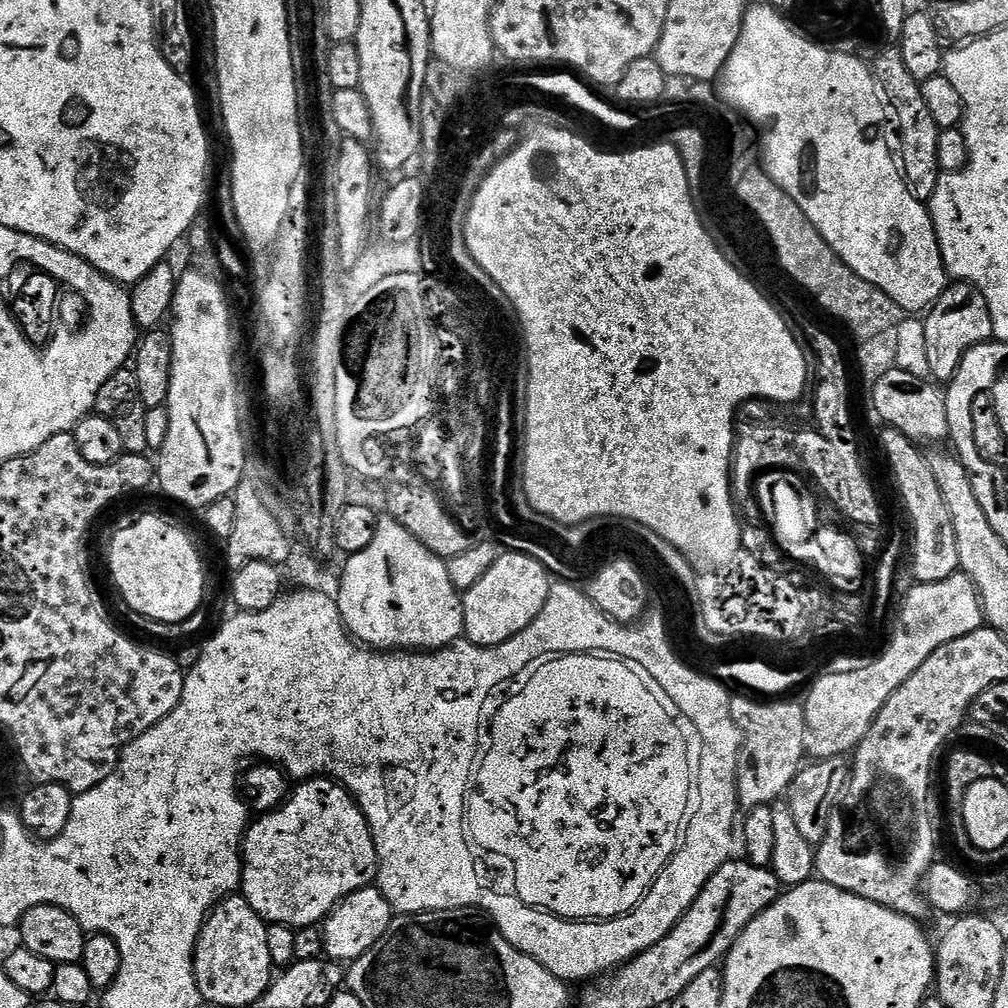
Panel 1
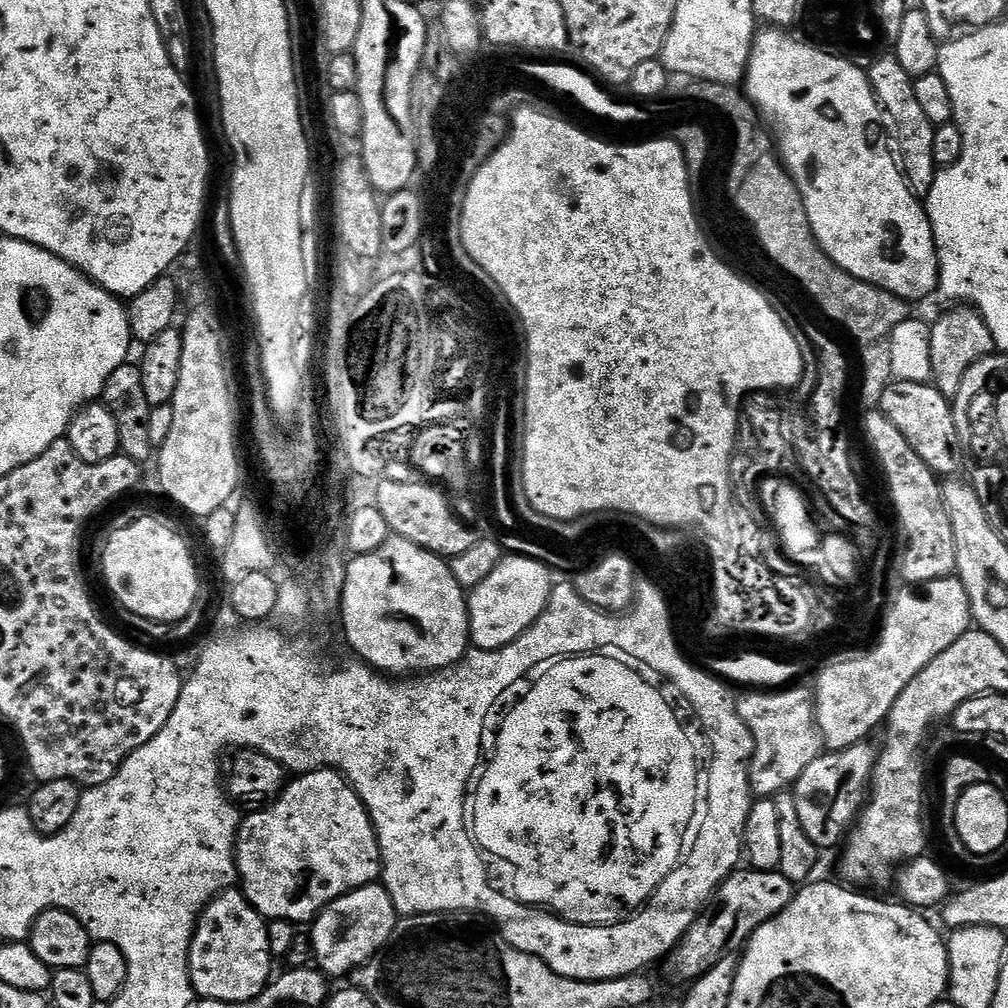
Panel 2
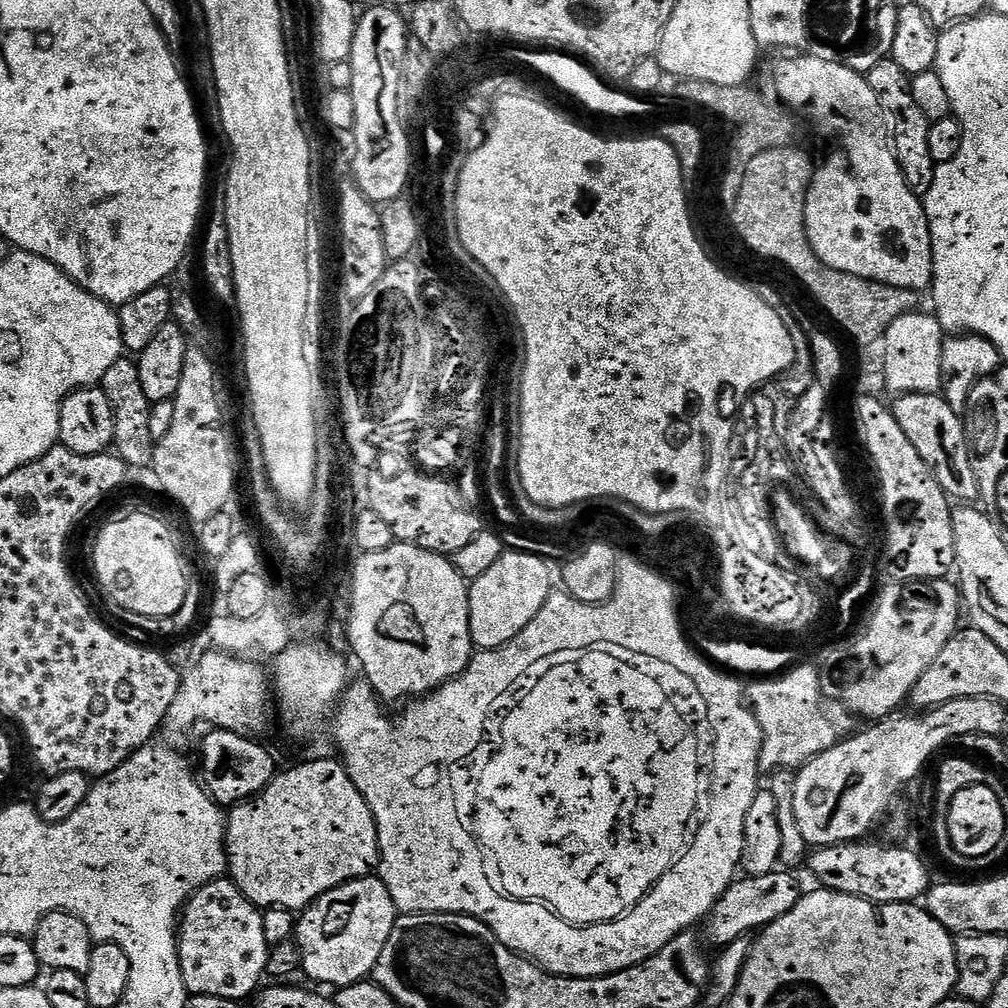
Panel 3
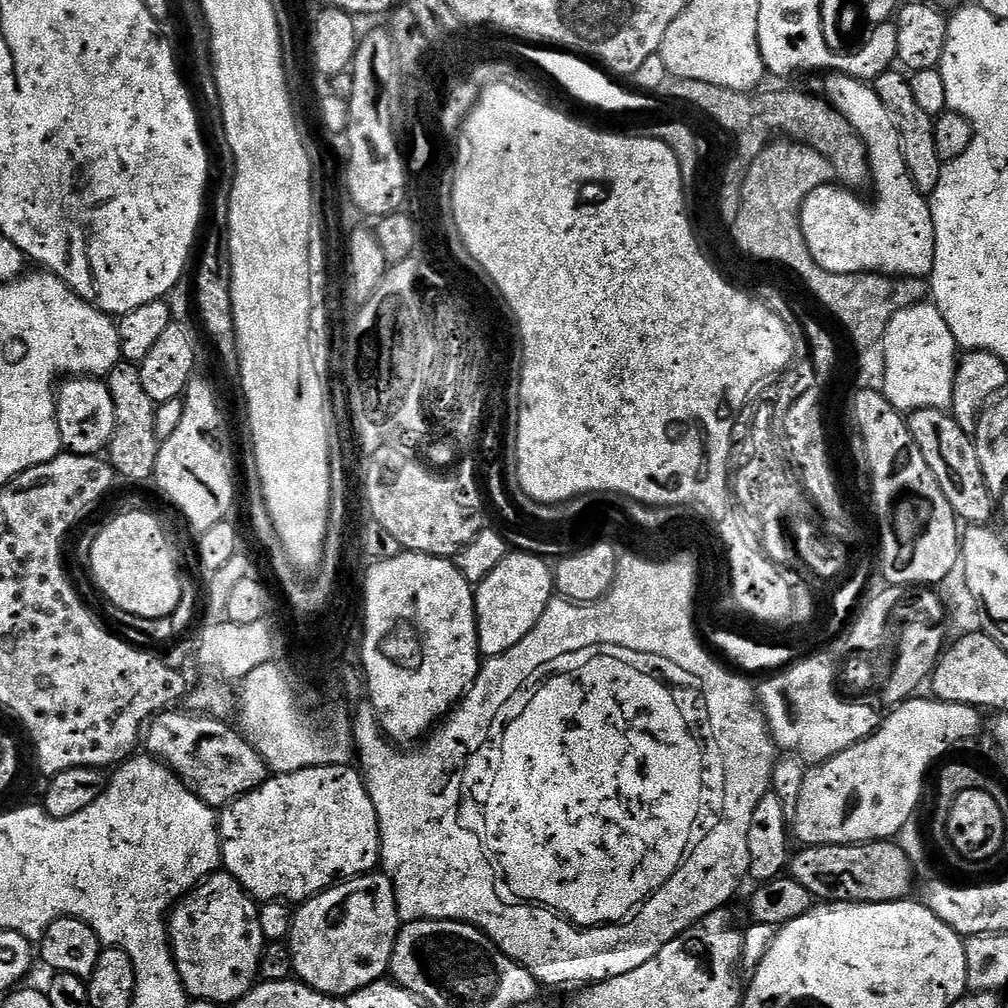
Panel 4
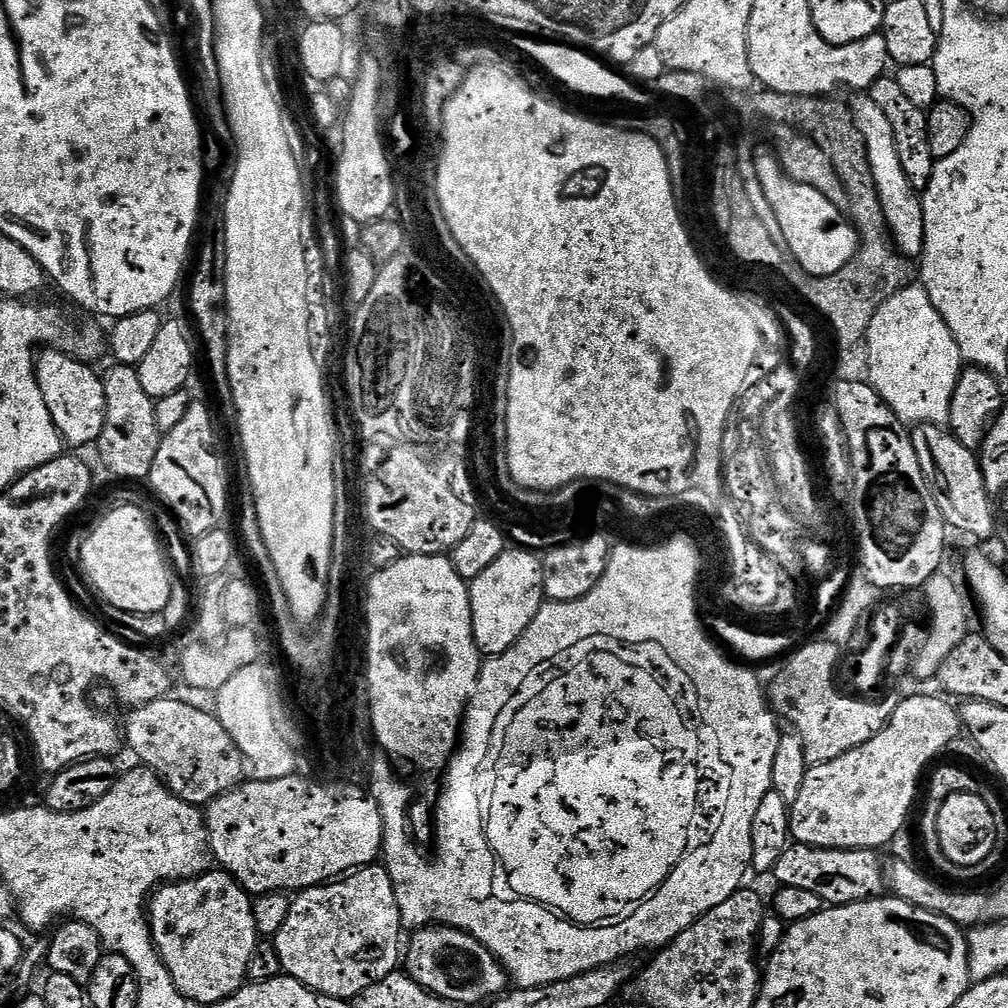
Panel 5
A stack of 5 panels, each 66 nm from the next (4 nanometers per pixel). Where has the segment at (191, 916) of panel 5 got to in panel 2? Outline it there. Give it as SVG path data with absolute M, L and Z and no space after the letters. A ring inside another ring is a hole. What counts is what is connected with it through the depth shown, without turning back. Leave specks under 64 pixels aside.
M233 886L218 893L201 912L188 951L193 993L200 1000L250 1002L262 994L273 979L272 963L274 957L265 917L244 897L239 887Z

